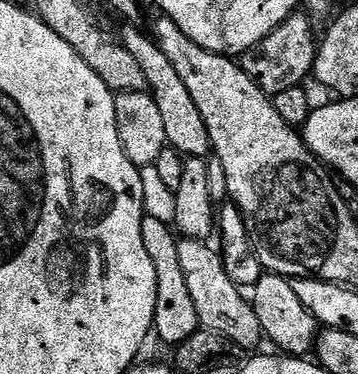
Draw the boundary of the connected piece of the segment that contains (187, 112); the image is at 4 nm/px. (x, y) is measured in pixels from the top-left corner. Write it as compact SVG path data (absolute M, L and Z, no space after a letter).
M123 24L121 31L118 31L118 38L125 49L131 52L136 63L142 68L147 88L152 92L154 102L159 108L160 116L163 117L164 133L167 146L177 150L183 157L205 157L211 154L210 136L208 135L207 124L203 116L197 110L192 95L181 82L176 67L165 57L164 51L160 51L153 38L146 32L140 31L137 24Z

